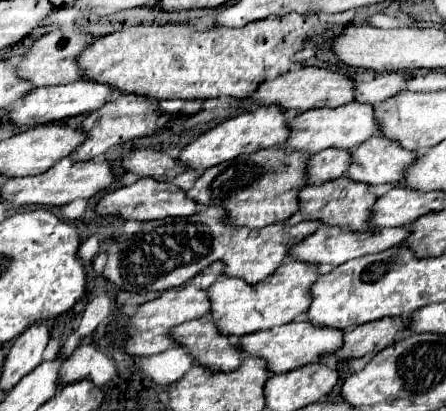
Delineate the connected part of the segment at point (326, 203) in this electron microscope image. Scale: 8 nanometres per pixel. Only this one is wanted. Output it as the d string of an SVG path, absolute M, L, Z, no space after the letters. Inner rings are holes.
M339 177L323 185L307 185L301 189L301 195L299 195L301 207L291 219L287 219L287 225L295 225L307 219L319 219L329 225L341 225L341 227L347 225L351 231L365 231L367 219L371 219L371 207L375 205L375 199L377 195L369 191L367 183L359 183L349 177Z

